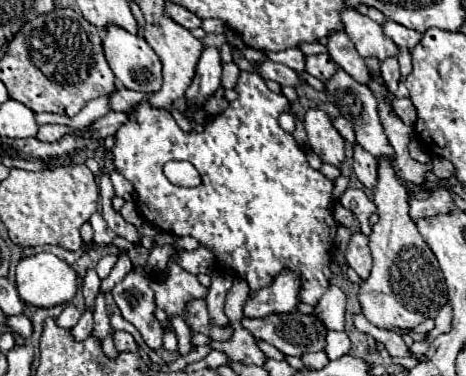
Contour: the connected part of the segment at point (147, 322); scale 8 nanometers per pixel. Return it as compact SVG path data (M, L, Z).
M134 269L112 289L112 295L122 317L140 331L144 343L154 351L160 349L164 327L154 319L156 305L150 289L150 277L142 269Z

